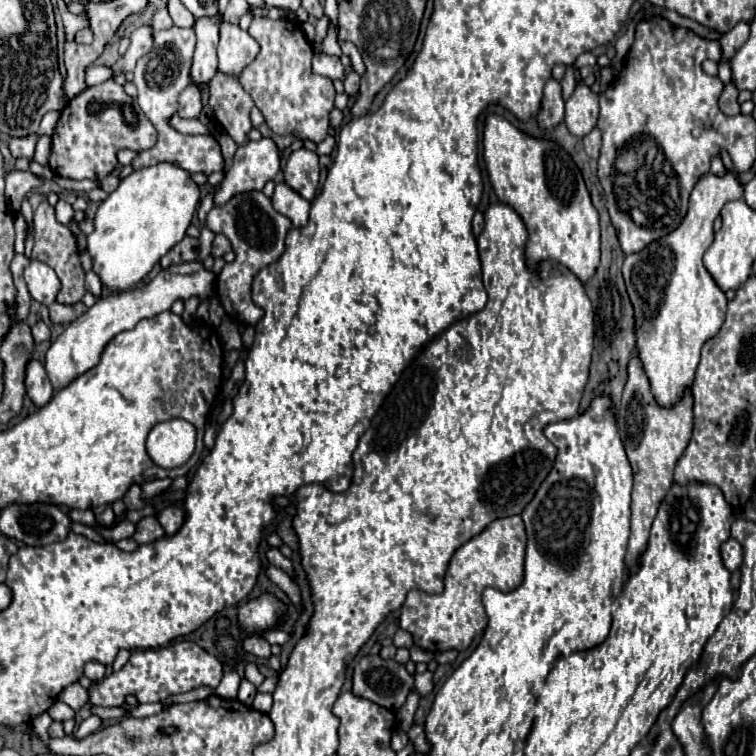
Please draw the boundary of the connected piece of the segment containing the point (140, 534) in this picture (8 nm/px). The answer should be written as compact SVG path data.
M144 518L138 522L138 530L134 534L134 540L138 544L152 544L154 540L160 540L164 536L164 528L158 524L156 518Z

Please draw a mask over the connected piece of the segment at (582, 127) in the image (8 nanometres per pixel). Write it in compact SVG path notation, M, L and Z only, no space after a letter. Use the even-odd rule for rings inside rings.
M578 82L574 94L566 100L566 126L568 130L584 138L594 126L598 118L598 96L582 82Z

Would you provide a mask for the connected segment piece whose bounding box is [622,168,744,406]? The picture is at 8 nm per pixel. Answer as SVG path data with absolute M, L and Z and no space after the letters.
M732 168L726 170L724 176L718 176L712 172L704 174L696 182L696 186L690 194L688 214L684 216L682 224L674 232L666 234L662 240L648 244L644 250L640 250L636 254L628 254L624 260L622 274L624 274L624 282L628 288L630 300L632 300L634 310L636 310L636 348L640 350L644 370L650 378L652 392L654 392L656 402L660 406L672 406L680 400L682 390L686 386L690 386L694 380L694 372L696 372L696 366L700 362L700 350L702 350L704 342L708 338L712 338L724 322L726 296L724 296L722 288L716 284L716 280L712 278L712 274L706 270L702 256L714 240L712 224L718 218L722 206L726 202L742 198L742 194L744 194L744 184Z

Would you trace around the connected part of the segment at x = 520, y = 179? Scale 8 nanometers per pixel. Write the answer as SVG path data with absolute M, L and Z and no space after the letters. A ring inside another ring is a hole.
M498 114L486 116L482 142L488 176L498 200L512 206L528 228L528 264L534 268L540 260L558 260L586 284L600 262L600 224L572 156L558 142L528 136Z

